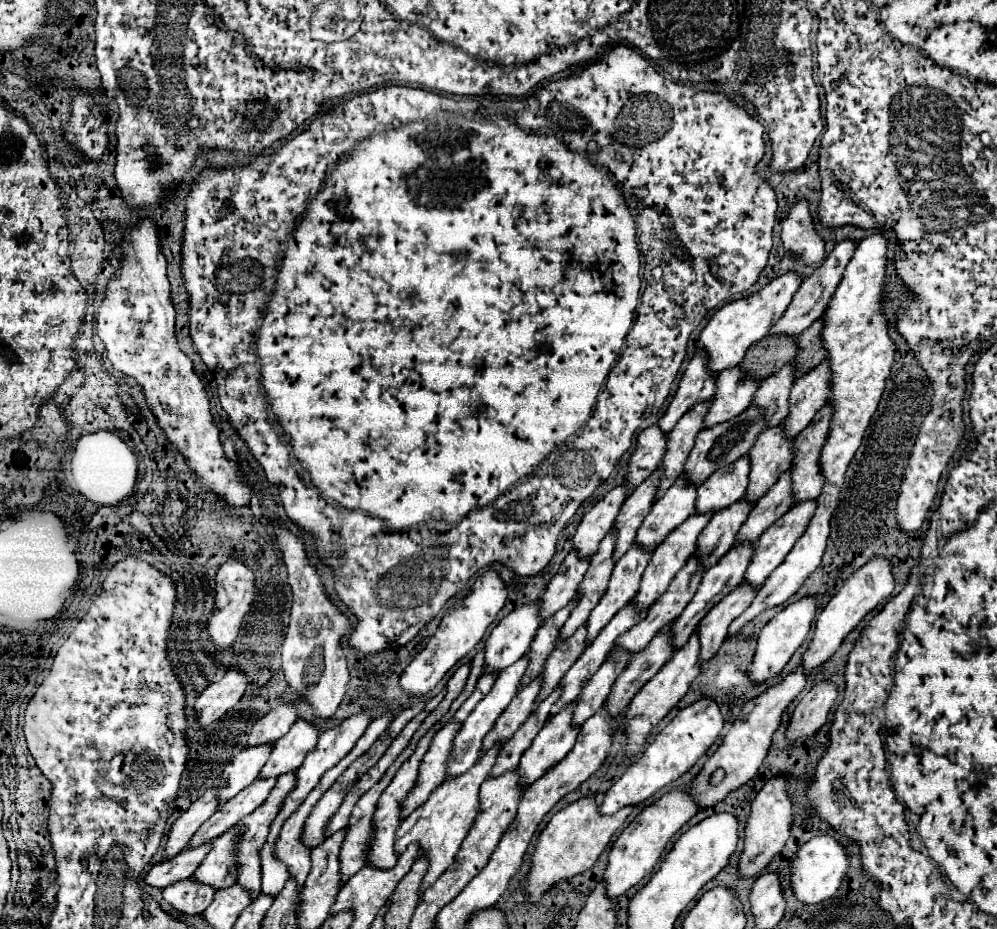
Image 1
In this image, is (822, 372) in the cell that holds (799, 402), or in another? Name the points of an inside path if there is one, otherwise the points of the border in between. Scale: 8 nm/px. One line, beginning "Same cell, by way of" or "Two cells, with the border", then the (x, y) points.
Same cell, by way of (813, 397)

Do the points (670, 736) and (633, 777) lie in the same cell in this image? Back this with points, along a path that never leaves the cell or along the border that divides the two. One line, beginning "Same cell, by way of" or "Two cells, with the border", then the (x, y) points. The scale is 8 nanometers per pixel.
Same cell, by way of (653, 761)

